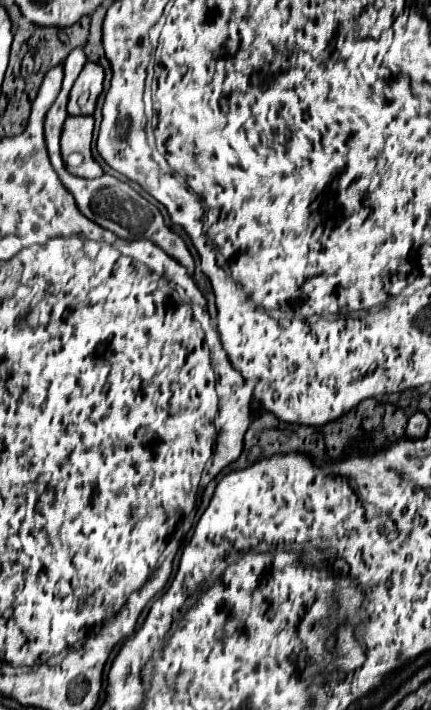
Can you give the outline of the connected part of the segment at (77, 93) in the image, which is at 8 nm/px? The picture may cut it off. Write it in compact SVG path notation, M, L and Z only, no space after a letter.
M87 61L71 89L67 105L69 115L93 115L97 99L103 93L103 83L105 83L105 69L99 63Z

